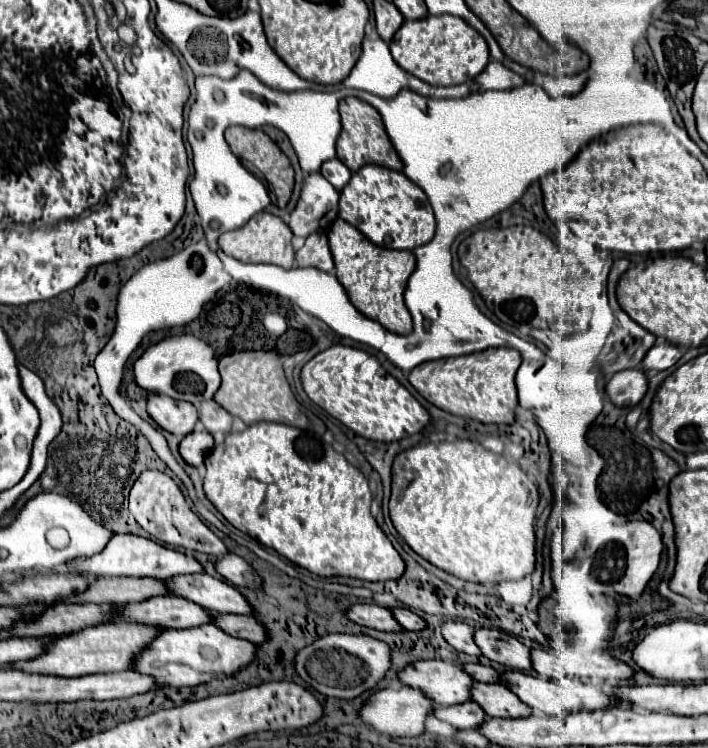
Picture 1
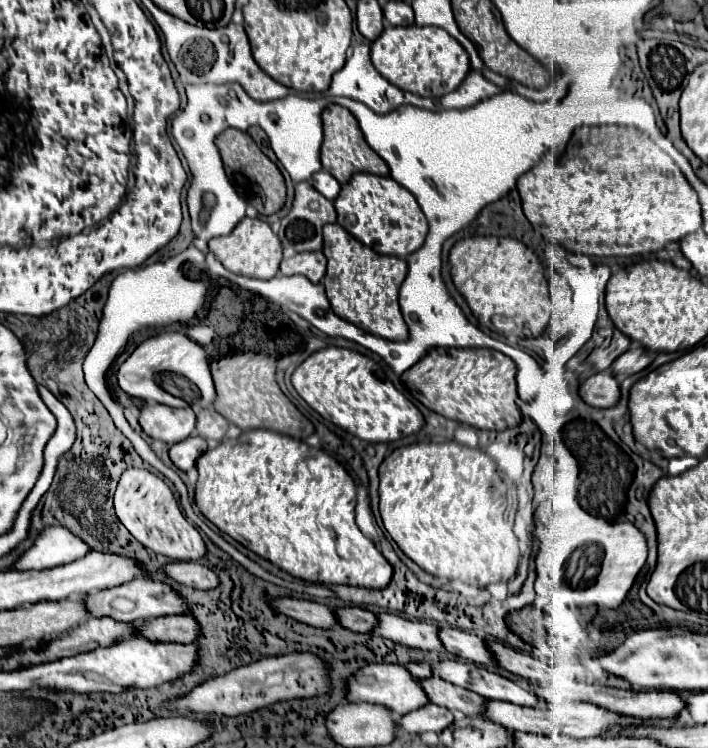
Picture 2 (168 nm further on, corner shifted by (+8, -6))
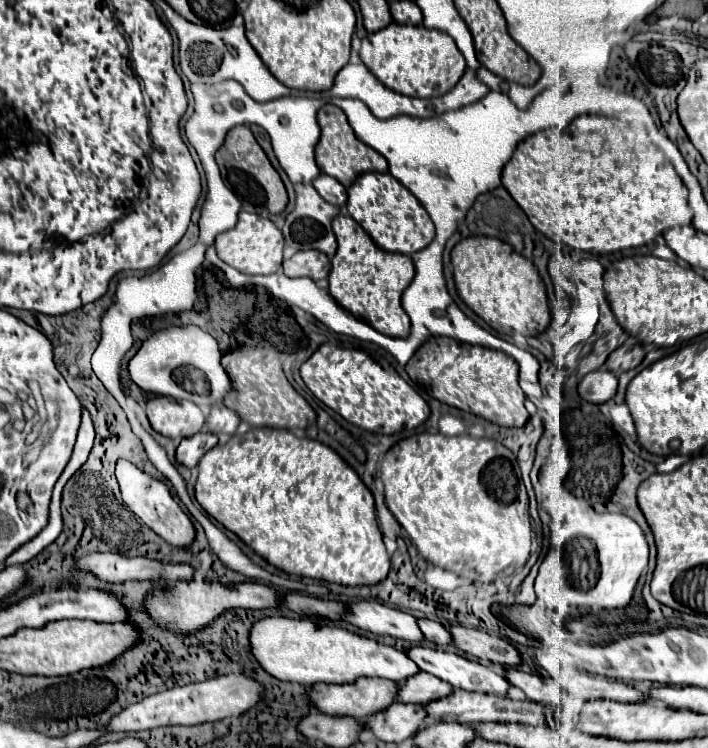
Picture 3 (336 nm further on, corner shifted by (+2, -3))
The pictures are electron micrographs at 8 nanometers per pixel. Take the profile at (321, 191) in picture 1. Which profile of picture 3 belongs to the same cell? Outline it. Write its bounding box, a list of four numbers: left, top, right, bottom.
[283,184,341,258]

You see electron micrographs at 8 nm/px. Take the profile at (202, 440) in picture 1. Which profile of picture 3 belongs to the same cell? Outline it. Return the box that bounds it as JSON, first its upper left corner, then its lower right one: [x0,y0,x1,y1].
[177,432,217,468]

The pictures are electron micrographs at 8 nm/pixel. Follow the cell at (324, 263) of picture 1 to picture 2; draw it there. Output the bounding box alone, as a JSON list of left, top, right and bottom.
[281,251,325,283]

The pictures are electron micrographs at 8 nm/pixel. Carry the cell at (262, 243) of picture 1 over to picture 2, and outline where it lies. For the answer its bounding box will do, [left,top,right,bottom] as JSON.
[209,217,281,279]

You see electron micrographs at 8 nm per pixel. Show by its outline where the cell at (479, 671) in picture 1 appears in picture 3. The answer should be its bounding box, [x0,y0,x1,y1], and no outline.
[251,618,419,684]

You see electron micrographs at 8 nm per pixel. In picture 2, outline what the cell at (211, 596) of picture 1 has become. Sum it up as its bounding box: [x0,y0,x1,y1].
[83,579,181,623]

